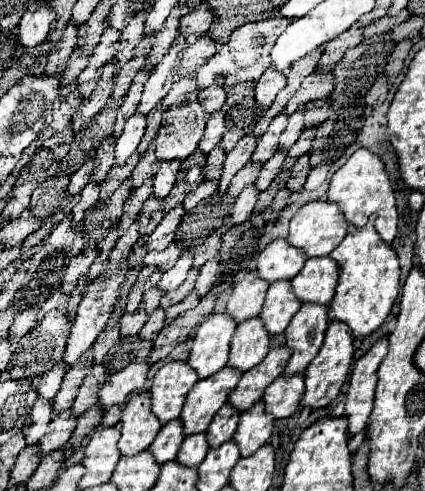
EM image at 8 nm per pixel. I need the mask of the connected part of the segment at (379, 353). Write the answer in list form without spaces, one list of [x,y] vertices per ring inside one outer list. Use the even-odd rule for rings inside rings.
[[[386,338],[378,340],[356,364],[350,376],[346,392],[344,416],[348,418],[348,436],[354,436],[366,428],[366,420],[374,406],[374,388],[376,388],[376,370],[388,352]]]

